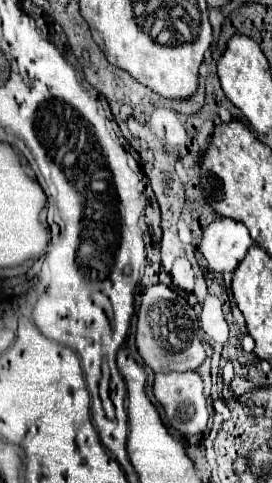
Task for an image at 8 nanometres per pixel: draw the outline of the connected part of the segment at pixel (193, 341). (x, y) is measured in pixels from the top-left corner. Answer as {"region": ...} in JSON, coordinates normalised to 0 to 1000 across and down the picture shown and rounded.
{"region":[[[574,588],[529,600],[500,671],[500,716],[522,745],[566,770],[684,770],[721,766],[757,733],[728,700],[728,654],[691,625],[603,588]]]}

